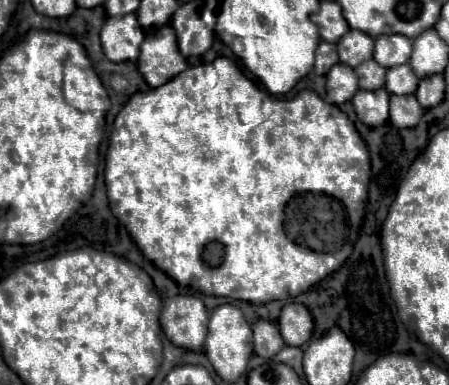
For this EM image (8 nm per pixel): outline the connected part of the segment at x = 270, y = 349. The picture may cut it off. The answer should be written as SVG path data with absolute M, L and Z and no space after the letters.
M259 319L257 323L251 325L253 327L253 343L255 343L255 353L259 357L265 357L265 359L271 359L273 355L277 355L281 351L281 347L285 345L283 343L283 337L279 333L279 327L271 321L265 321L265 319Z

